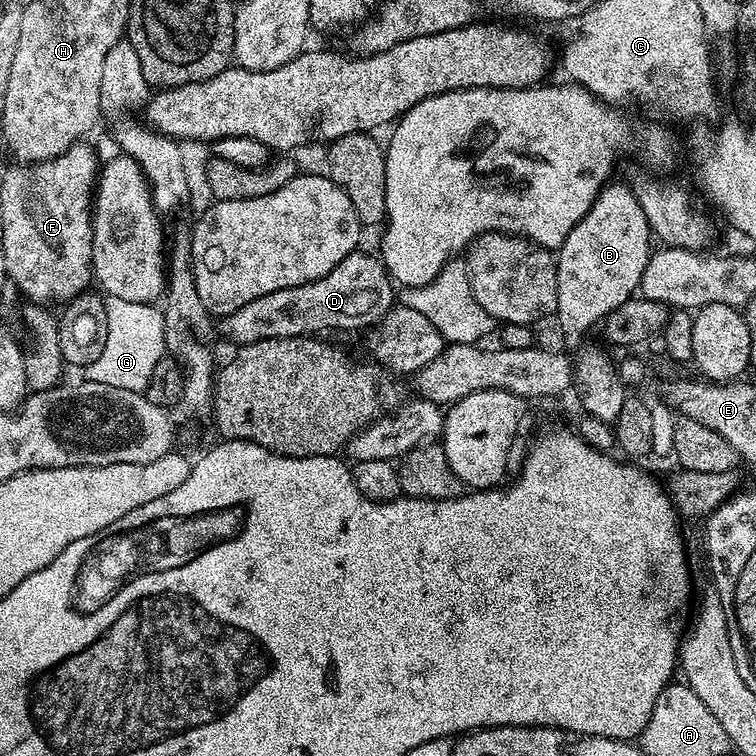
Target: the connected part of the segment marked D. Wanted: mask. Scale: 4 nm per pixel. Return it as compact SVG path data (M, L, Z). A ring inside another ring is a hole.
M363 250L346 254L330 274L318 278L314 282L306 282L302 286L290 286L282 290L274 290L274 294L262 294L260 300L246 302L229 316L223 317L218 324L219 335L225 336L232 346L258 342L266 338L294 338L295 336L311 336L320 334L323 328L361 328L367 330L376 325L391 308L394 307L394 281L384 268L384 262L379 255Z

